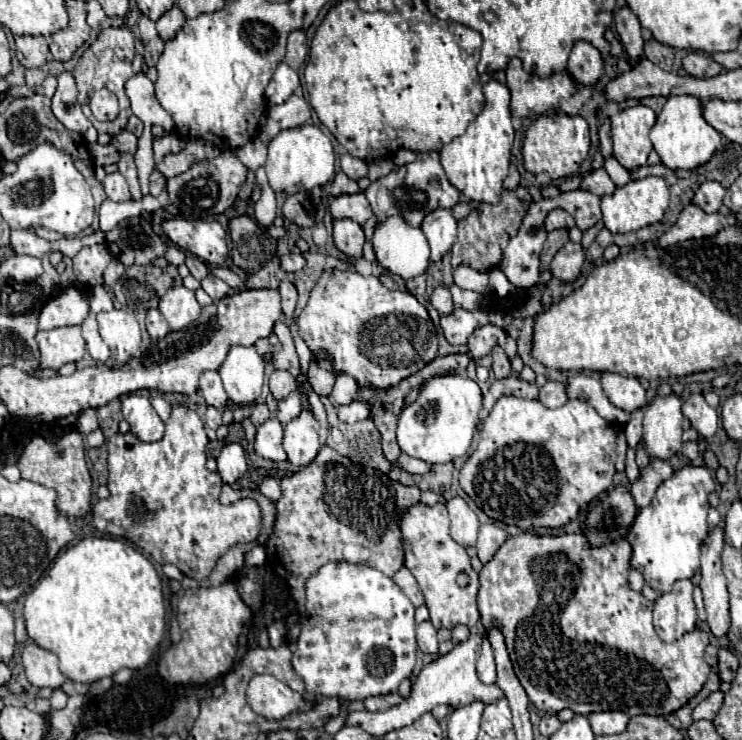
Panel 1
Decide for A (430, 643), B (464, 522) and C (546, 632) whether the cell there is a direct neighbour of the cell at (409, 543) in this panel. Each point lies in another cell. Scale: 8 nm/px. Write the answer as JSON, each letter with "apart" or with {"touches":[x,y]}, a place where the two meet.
{"A":{"touches":[432,625]},"B":{"touches":[449,529]},"C":{"touches":[476,597]}}

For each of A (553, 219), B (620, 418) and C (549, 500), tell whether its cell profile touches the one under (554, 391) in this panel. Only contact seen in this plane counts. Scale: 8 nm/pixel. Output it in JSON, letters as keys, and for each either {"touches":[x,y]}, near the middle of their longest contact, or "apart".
{"A":"apart","B":{"touches":[566,390]},"C":{"touches":[550,407]}}

